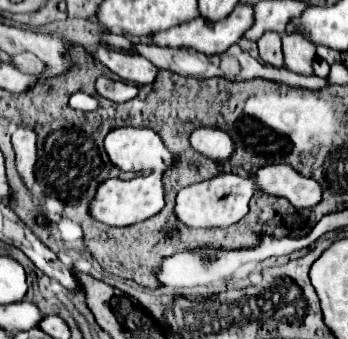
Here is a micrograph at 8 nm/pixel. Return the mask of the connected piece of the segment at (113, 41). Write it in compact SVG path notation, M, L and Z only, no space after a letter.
M102 32L102 40L110 46L118 46L118 48L132 48L132 38L124 36L124 34L112 34L112 32Z

